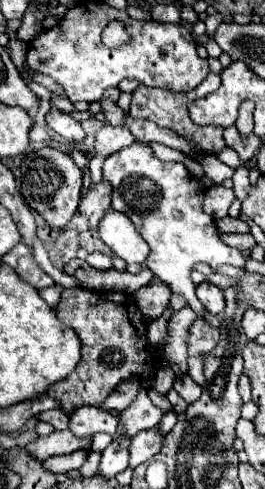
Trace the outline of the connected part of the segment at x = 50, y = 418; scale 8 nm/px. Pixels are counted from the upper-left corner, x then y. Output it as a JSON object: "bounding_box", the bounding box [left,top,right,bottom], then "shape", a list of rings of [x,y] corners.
{"bounding_box":[40,409,70,431],"shape":[[[52,409],[52,411],[42,413],[40,419],[46,421],[46,423],[50,423],[50,425],[54,425],[58,431],[62,431],[62,429],[68,429],[68,419],[70,419],[70,417],[68,417],[68,413],[64,413],[62,409]]]}

